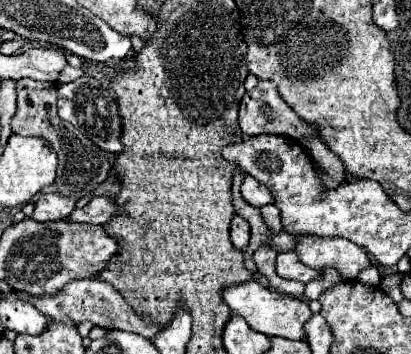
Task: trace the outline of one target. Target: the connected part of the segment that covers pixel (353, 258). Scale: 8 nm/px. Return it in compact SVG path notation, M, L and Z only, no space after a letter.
M302 237L298 239L296 253L300 259L312 269L336 269L344 279L356 279L358 273L366 267L372 267L368 253L356 243L334 237L334 239L318 239L318 237Z

